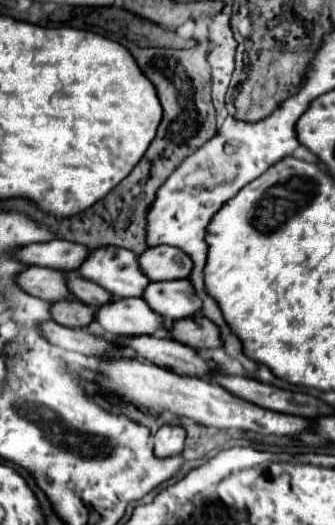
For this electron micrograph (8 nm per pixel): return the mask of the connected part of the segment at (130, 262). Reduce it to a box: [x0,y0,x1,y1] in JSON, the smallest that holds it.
[80,247,150,297]

